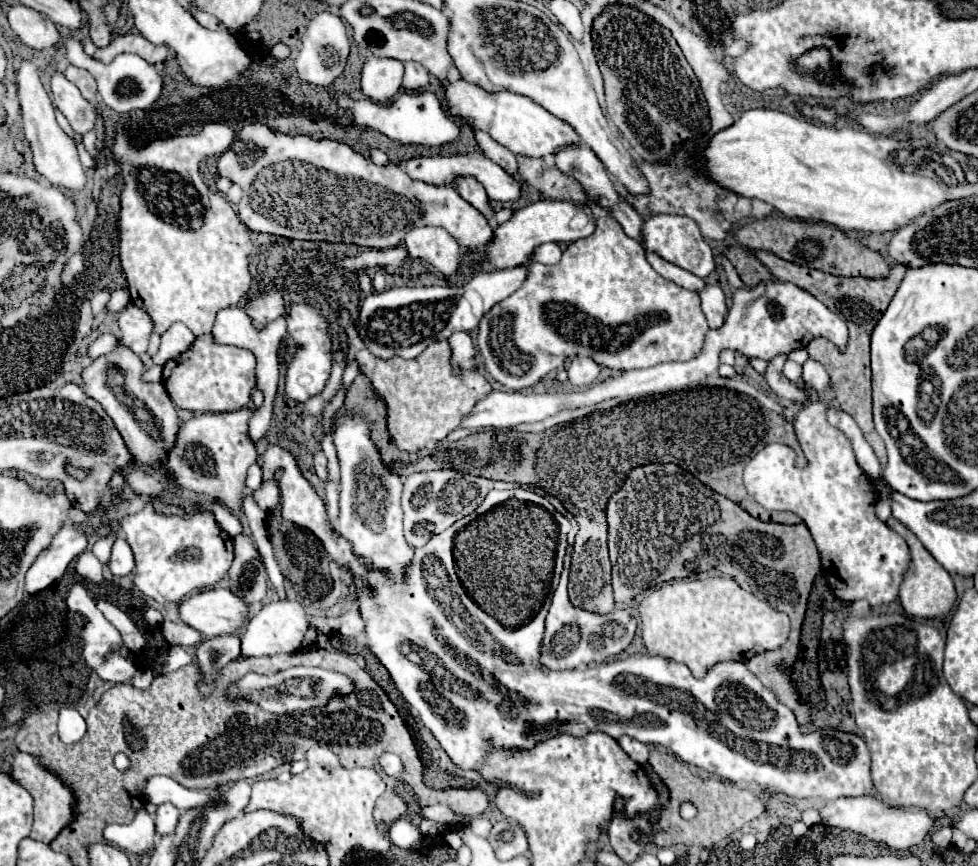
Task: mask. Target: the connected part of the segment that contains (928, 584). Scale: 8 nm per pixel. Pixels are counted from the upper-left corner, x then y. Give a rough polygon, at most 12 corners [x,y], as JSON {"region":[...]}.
{"region":[[902,522],[910,570],[900,604],[912,618],[944,618],[956,606],[952,576]]}

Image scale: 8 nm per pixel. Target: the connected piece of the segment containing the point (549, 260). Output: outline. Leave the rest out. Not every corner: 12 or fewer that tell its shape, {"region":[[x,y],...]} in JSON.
{"region":[[558,244],[536,248],[534,260],[542,264],[558,264],[562,250]]}

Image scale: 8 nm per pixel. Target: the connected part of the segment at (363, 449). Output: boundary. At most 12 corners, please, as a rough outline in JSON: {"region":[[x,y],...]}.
{"region":[[338,416],[338,532],[370,570],[404,582],[402,482],[368,426]]}

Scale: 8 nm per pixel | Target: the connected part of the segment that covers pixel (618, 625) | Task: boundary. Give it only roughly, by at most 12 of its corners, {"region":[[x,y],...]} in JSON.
{"region":[[554,592],[538,662],[548,670],[600,664],[636,632],[628,610],[604,616]]}

